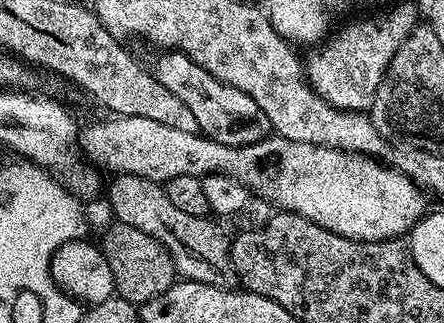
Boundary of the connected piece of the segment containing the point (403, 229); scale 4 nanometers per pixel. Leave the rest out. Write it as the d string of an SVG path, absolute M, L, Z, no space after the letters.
M113 114L105 118L107 120L98 120L91 128L81 129L80 148L90 155L88 160L91 165L107 173L110 171L110 174L139 176L145 180L155 180L160 185L165 185L166 181L172 178L180 178L180 174L199 178L215 174L230 176L253 195L255 192L260 199L275 204L273 206L275 209L295 212L297 216L308 218L313 224L319 224L321 228L332 230L349 240L392 240L405 237L428 211L427 193L406 177L399 168L359 152L312 146L308 142L292 142L280 135L237 148L224 146L215 140L207 140L198 132L172 130L172 126L152 122L152 118Z

